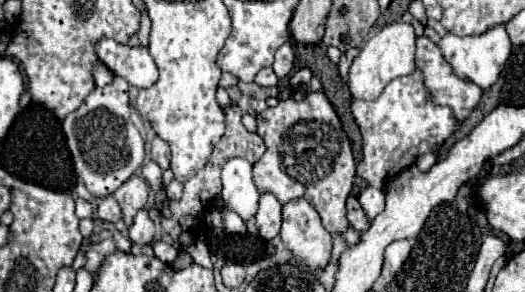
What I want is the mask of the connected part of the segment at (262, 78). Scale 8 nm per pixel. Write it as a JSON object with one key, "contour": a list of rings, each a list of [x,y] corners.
{"contour":[[[262,69],[254,81],[256,81],[258,85],[272,87],[272,85],[276,85],[276,83],[278,83],[278,77],[276,77],[276,73],[274,73],[272,69]]]}

